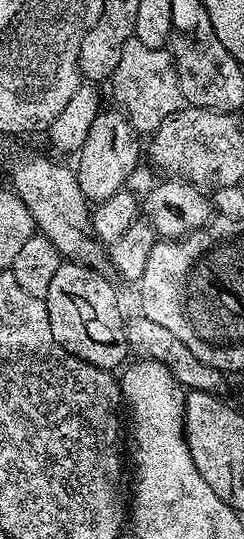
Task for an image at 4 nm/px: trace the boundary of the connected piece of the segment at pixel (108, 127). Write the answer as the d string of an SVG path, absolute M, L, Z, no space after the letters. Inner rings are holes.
M103 109L99 112L83 147L77 154L79 164L74 164L73 167L81 193L92 204L105 201L113 197L113 193L124 190L128 186L127 178L134 173L135 166L139 163L140 136L122 110L114 110Z

